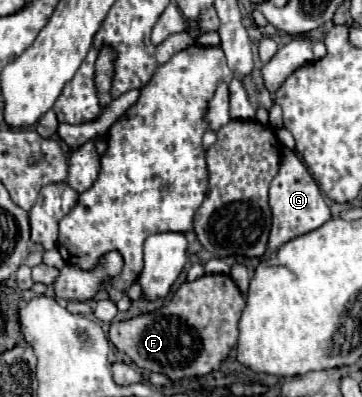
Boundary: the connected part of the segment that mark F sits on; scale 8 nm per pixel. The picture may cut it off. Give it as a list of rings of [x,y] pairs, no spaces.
[[[205,274],[195,282],[181,284],[173,298],[155,312],[113,322],[109,340],[143,370],[161,372],[171,380],[205,376],[221,368],[223,360],[229,356],[227,344],[229,352],[237,346],[237,324],[243,308],[245,298],[231,276]]]

